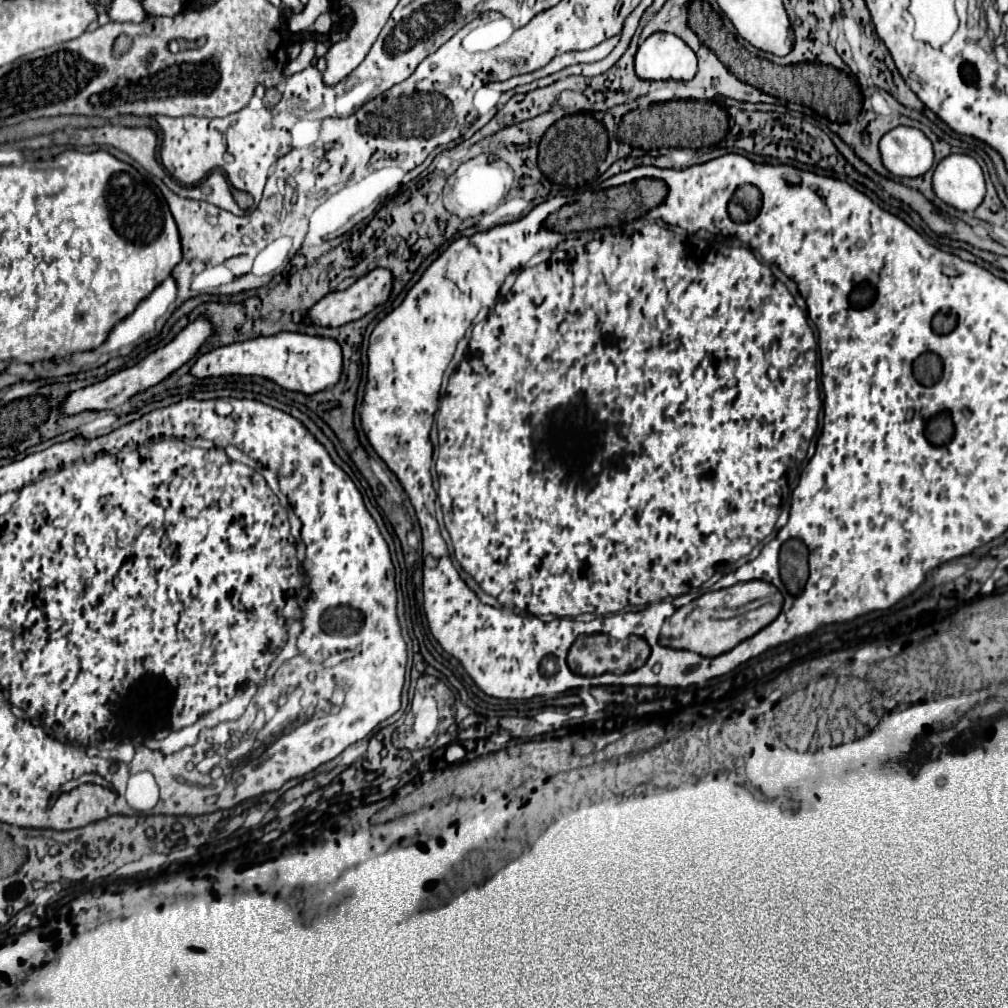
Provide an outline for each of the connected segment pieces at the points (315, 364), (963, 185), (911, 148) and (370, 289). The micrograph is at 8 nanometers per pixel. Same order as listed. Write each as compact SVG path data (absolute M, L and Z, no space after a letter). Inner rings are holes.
M279 333L273 337L257 337L243 343L231 343L201 355L191 367L191 375L197 379L207 377L229 377L229 375L257 375L271 379L287 391L299 391L313 395L327 387L333 387L341 375L341 347L333 339L309 337L303 333ZM263 341L271 341L263 349Z
M953 153L935 167L933 191L947 205L971 213L985 197L985 177L973 157Z
M895 127L883 135L881 157L887 171L897 177L919 177L933 165L933 145L915 127Z
M373 269L369 275L361 277L359 281L355 281L349 289L345 291L333 291L329 295L325 295L321 301L317 301L301 319L305 325L321 325L321 327L341 327L349 321L361 319L363 315L367 315L369 311L373 311L377 305L385 303L389 293L391 293L391 271L387 269Z

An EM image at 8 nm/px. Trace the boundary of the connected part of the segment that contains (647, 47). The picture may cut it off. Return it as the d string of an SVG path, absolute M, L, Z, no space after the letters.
M653 33L639 45L635 73L647 81L689 81L697 73L697 57L677 35Z

